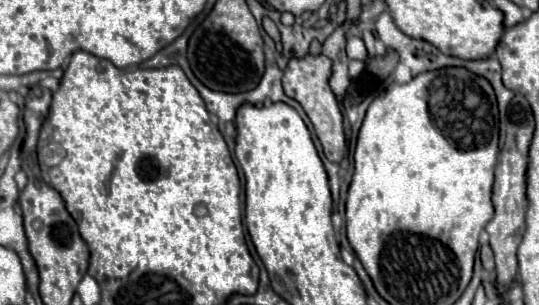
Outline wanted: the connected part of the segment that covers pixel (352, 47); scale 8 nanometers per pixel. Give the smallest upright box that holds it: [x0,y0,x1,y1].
[346,35,366,61]

